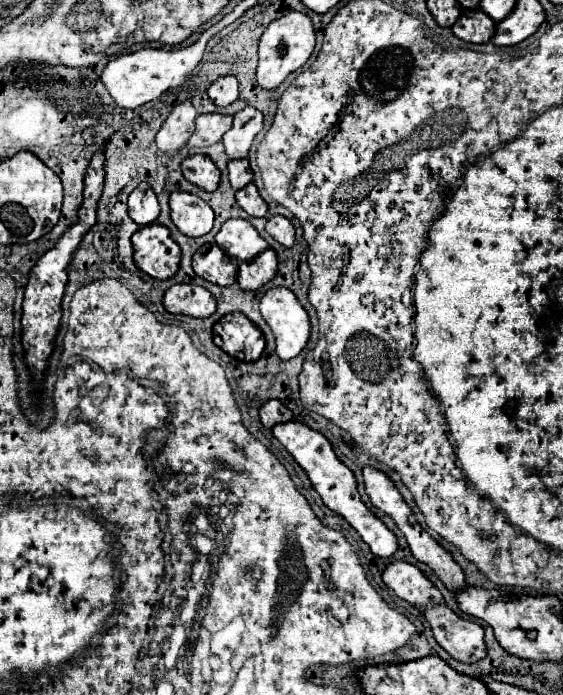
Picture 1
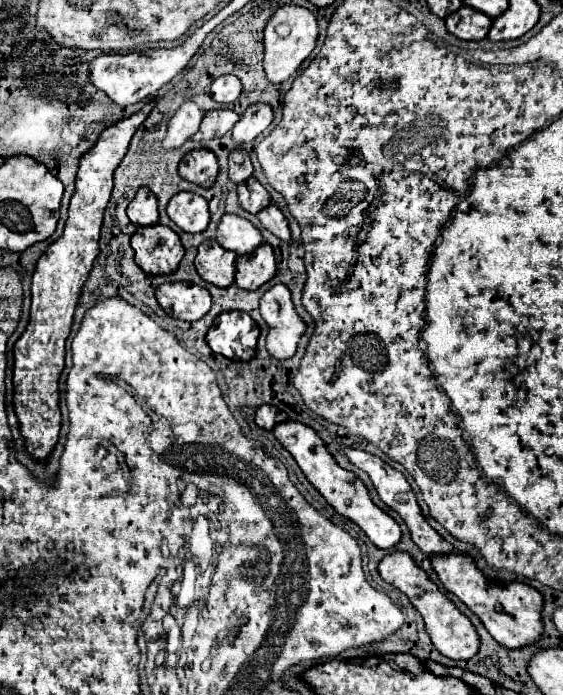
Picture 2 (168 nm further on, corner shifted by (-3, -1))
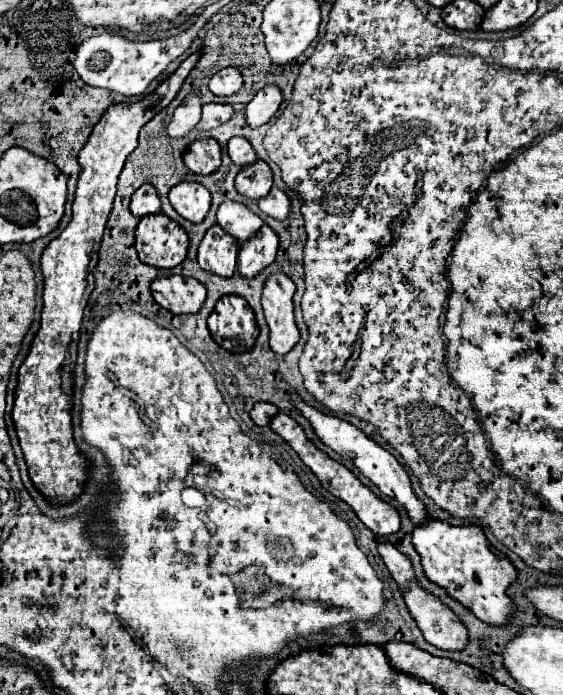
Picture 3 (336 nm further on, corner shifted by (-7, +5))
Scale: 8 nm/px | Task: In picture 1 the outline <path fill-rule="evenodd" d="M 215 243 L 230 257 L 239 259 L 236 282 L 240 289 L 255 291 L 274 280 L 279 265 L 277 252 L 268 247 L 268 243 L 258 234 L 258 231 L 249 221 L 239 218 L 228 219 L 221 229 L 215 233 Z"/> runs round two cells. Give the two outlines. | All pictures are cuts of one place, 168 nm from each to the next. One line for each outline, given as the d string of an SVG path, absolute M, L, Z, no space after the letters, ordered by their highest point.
M228 219L215 233L215 243L239 262L250 261L268 249L268 243L258 234L255 227L245 219Z
M268 248L250 261L239 262L236 282L244 291L261 289L274 280L278 265L277 252Z

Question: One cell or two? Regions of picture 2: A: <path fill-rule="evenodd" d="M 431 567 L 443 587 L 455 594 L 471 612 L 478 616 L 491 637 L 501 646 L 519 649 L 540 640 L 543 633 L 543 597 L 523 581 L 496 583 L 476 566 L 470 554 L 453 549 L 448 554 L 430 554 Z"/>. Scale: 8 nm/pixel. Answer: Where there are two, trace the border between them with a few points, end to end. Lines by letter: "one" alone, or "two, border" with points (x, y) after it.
A: one

